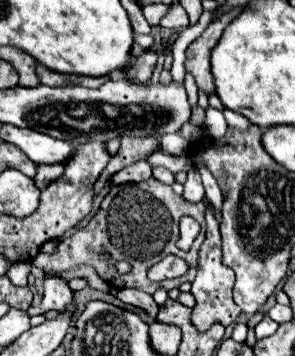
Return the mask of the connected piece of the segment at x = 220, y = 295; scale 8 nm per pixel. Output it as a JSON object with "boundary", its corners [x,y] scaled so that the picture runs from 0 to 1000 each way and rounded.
{"boundary":[[[702,573],[695,590],[695,624],[702,624],[702,652],[695,652],[695,680],[675,697],[675,730],[668,730],[668,775],[654,787],[647,820],[668,843],[661,876],[654,876],[654,910],[668,927],[702,927],[722,904],[749,904],[756,916],[790,910],[810,888],[810,865],[790,848],[783,815],[797,798],[797,764],[756,742],[756,708],[749,708],[749,663],[742,663],[742,624],[729,618],[722,584]]]}

